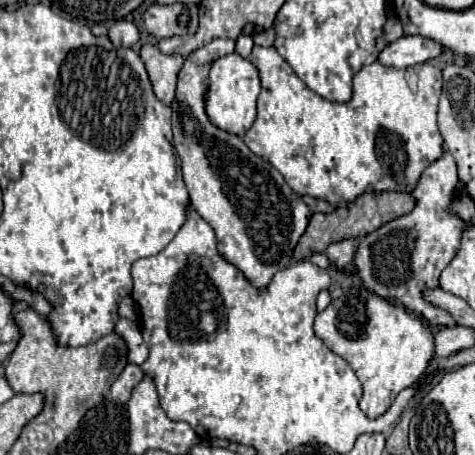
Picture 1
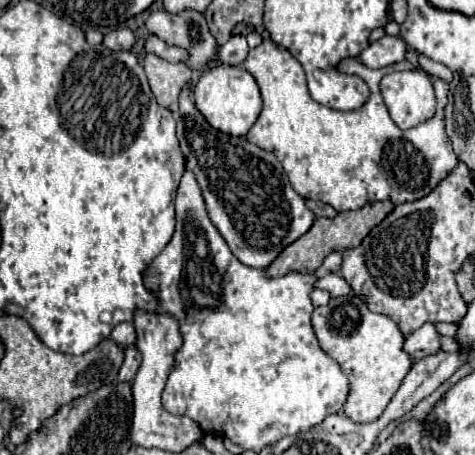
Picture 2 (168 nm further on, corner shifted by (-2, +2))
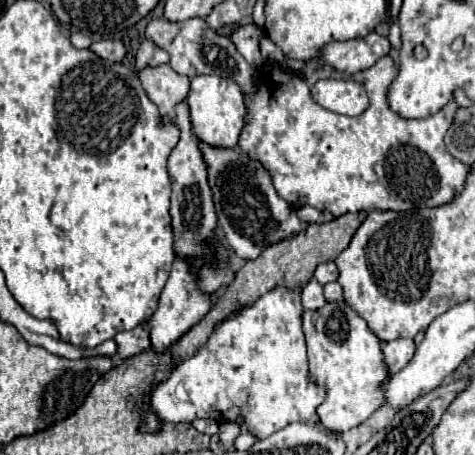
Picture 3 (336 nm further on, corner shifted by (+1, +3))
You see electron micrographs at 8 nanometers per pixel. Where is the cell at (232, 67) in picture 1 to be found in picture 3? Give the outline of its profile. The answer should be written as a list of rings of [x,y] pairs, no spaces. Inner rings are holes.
[[[196,76],[190,84],[190,94],[186,98],[190,106],[190,120],[194,134],[206,144],[216,144],[222,148],[234,148],[238,144],[238,136],[244,128],[246,120],[246,96],[238,82],[226,76]]]

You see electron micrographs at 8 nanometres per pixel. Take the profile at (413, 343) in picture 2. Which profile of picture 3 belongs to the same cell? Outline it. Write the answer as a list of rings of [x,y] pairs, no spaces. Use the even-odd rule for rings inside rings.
[[[398,338],[384,346],[384,358],[388,368],[392,368],[392,372],[400,372],[412,360],[414,352],[416,344],[412,338]]]

